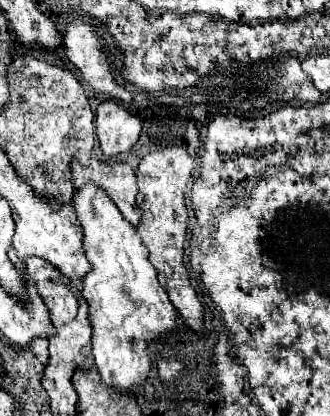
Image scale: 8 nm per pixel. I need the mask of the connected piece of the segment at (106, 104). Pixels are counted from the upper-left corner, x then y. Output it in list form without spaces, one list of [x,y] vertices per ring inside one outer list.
[[[113,99],[99,103],[95,113],[97,137],[101,143],[101,151],[107,157],[129,151],[141,133],[141,119],[131,115]]]

